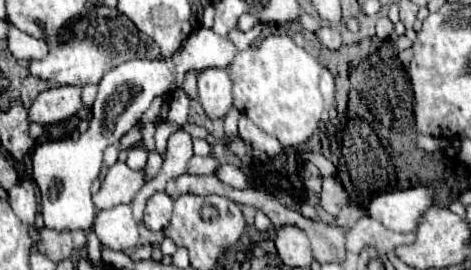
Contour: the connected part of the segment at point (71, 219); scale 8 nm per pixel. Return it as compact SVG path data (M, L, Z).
M197 28L181 44L181 48L163 60L131 60L125 62L103 76L99 82L99 94L93 104L93 118L89 130L79 136L79 140L63 138L55 142L43 142L33 152L33 180L41 190L41 214L49 230L83 230L89 234L95 222L95 204L91 200L91 184L99 178L103 166L103 152L109 144L117 144L123 134L127 134L141 118L141 114L151 106L155 96L171 94L181 86L187 70L205 70L209 66L227 68L237 54L237 48L229 38L217 36L213 30Z

